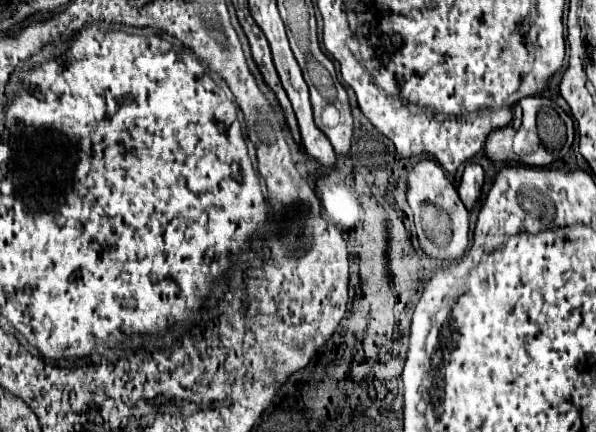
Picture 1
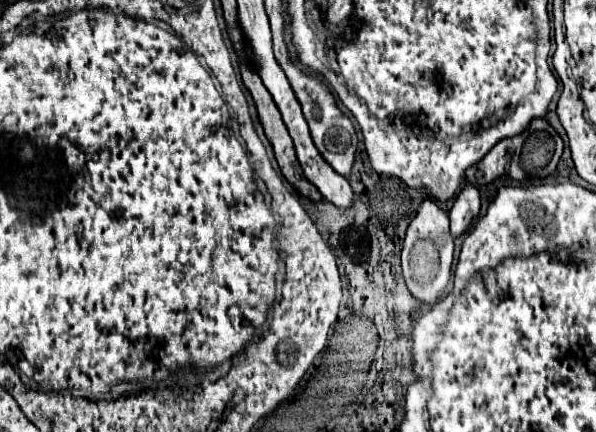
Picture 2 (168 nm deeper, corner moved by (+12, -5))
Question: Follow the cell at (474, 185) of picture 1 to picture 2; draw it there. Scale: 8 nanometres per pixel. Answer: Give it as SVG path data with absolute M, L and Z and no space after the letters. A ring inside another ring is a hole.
M466 184L456 196L454 206L450 210L450 234L454 238L462 236L472 224L472 220L478 216L478 212L480 212L480 194L474 186Z

